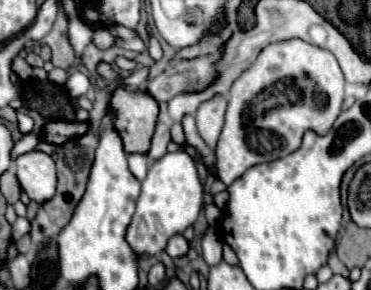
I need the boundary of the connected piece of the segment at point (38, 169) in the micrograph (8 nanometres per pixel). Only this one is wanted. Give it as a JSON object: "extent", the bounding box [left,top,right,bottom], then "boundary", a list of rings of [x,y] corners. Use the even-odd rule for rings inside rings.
{"extent":[16,151,56,205],"boundary":[[[30,151],[16,159],[16,177],[30,199],[38,205],[52,199],[56,193],[56,165],[46,153]]]}

